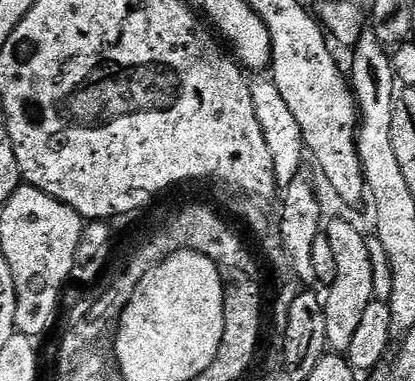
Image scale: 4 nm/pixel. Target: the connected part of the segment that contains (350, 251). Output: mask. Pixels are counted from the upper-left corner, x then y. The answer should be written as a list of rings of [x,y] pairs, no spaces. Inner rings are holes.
[[[334,217],[324,227],[323,236],[331,243],[331,252],[335,255],[335,280],[328,283],[329,295],[324,295],[325,304],[325,345],[332,353],[345,354],[355,340],[355,332],[359,332],[359,323],[363,320],[363,311],[367,304],[375,301],[373,285],[371,284],[371,252],[367,252],[367,237],[353,222],[348,222],[348,217]]]

